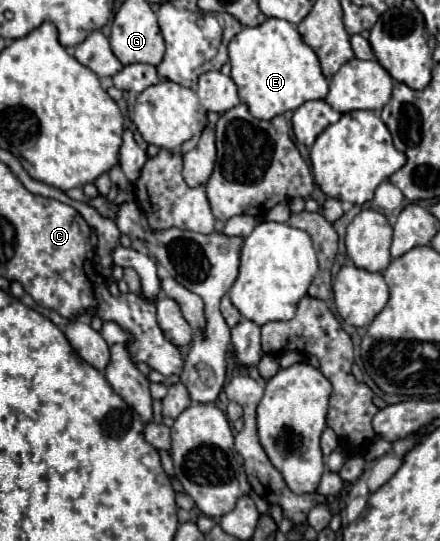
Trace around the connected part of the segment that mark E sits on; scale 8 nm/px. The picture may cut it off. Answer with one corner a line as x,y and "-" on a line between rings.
266,19
258,27
244,27
228,43
228,53
238,95
248,103
256,119
268,121
280,113
294,111
306,101
324,99
328,95
328,81
314,49
304,41
296,25
284,19

